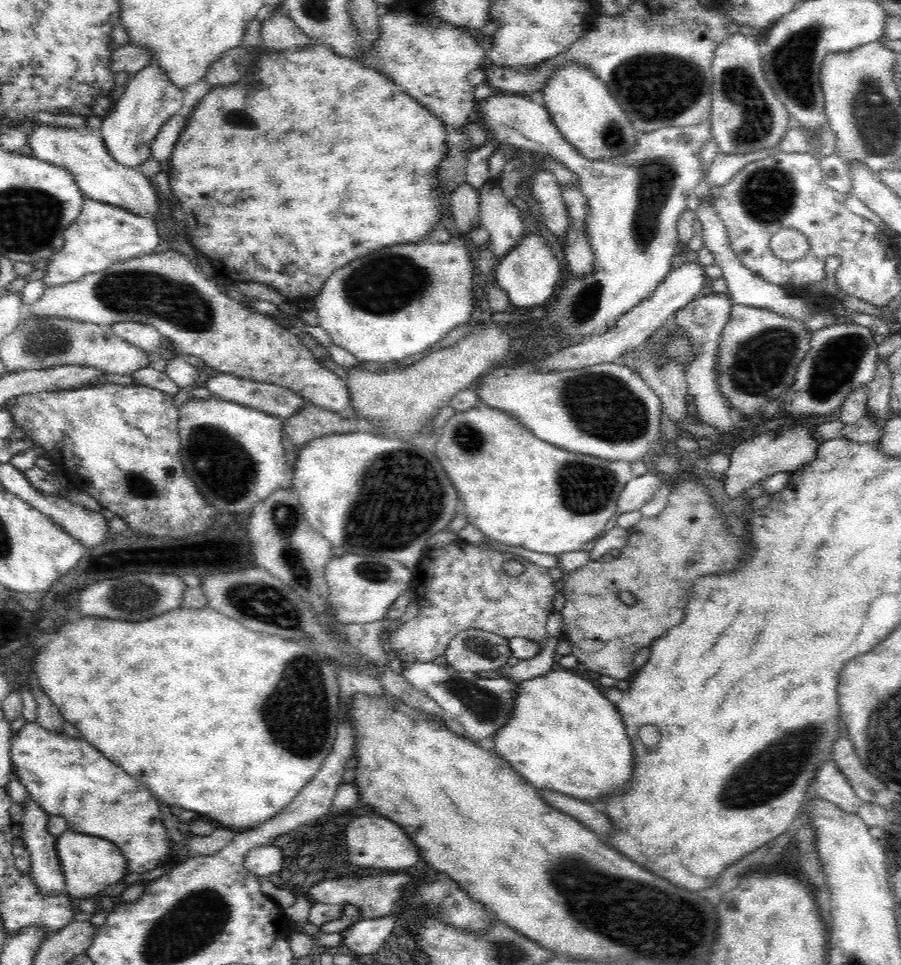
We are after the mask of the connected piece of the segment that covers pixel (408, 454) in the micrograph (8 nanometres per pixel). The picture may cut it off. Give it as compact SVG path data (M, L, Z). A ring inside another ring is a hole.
M358 431L332 433L328 434L328 436L314 438L314 440L310 440L307 444L304 444L304 448L300 448L299 457L295 462L295 469L289 473L289 479L292 488L296 489L296 492L300 495L300 504L301 507L304 508L306 520L308 520L312 528L316 529L332 546L344 546L344 544L346 544L348 553L392 559L401 562L413 573L416 573L420 559L427 551L425 546L426 542L428 542L428 538L432 538L432 535L436 534L436 532L446 529L446 526L452 522L452 518L457 515L456 506L458 506L458 502L460 502L456 487L452 484L448 473L442 468L442 463L440 463L440 459L438 459L431 446L423 445L417 441L404 441L404 439L392 438L382 434L360 433Z

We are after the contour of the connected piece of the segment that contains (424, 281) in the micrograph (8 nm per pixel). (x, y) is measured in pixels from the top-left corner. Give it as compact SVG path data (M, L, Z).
M452 238L447 243L430 240L402 244L352 260L345 268L332 273L315 299L319 326L332 338L336 348L343 348L353 354L360 366L362 362L400 362L408 356L427 352L454 328L472 322L472 290L478 272L474 258L475 254L470 252L464 238Z

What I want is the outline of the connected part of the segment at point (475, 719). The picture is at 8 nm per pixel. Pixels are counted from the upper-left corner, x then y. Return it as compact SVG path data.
M416 662L403 666L402 676L414 687L426 691L444 711L444 720L457 720L464 726L468 739L478 743L486 738L494 738L508 716L512 716L512 704L522 681L512 681L504 675L483 675L460 672L451 665L438 665L434 662Z

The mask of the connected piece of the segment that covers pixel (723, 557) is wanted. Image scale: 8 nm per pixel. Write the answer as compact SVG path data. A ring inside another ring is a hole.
M688 480L684 484L674 485L674 489L668 496L668 506L654 518L642 518L642 520L628 529L628 542L624 544L624 549L621 550L619 557L614 557L611 562L590 562L577 568L575 571L568 573L560 583L560 590L565 597L564 607L561 610L563 617L563 631L562 637L571 644L571 652L574 656L577 656L577 660L582 662L588 670L594 670L600 675L611 676L617 680L630 679L635 671L632 664L634 662L635 654L644 647L650 647L651 644L660 636L664 636L664 633L668 629L674 628L682 622L685 615L685 608L687 607L687 598L691 591L692 585L695 580L701 576L707 574L724 574L724 572L732 572L740 560L746 560L748 558L748 546L736 538L734 535L728 533L728 526L726 523L726 516L721 515L721 511L711 502L710 497L707 495L705 486L698 480ZM618 592L628 592L636 598L636 604L629 606L626 602L622 602L618 597Z

